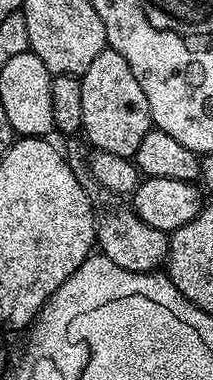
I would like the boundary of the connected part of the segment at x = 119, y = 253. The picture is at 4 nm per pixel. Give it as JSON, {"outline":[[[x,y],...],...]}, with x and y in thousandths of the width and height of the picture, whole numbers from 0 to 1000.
{"outline":[[[347,363],[300,389],[310,424],[357,458],[376,489],[404,495],[423,539],[441,555],[441,616],[474,671],[502,674],[545,700],[582,700],[582,711],[624,716],[742,716],[775,697],[798,671],[798,626],[784,613],[732,605],[732,595],[695,595],[657,563],[638,563],[624,534],[596,518],[554,516],[526,500],[498,500],[432,479],[413,429],[413,389],[380,366]]]}

